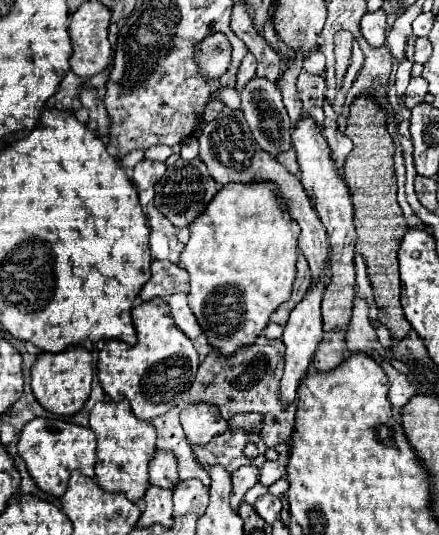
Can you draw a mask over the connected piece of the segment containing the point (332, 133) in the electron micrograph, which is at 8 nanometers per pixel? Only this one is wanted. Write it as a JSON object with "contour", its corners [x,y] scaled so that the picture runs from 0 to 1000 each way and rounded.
{"contour":[[[740,191],[736,198],[740,206],[740,232],[736,232],[736,254],[740,262],[749,265],[749,277],[754,277],[754,292],[768,307],[768,314],[781,310],[790,288],[800,284],[804,277],[804,265],[768,239],[768,209],[759,206],[759,198],[749,191]]]}

